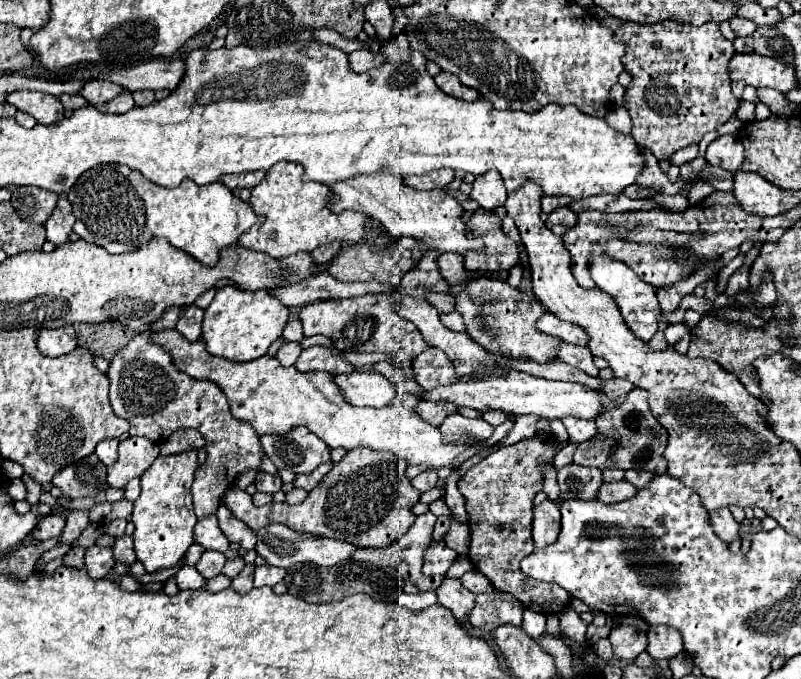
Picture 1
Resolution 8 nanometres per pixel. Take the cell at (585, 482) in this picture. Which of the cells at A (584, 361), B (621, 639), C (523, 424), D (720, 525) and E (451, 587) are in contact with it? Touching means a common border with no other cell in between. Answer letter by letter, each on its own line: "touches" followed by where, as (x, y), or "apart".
A: apart
B: apart
C: apart
D: apart
E: apart

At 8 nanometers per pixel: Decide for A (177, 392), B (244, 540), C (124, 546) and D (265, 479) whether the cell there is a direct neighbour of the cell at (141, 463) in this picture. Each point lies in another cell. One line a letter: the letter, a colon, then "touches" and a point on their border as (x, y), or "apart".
A: touches (146, 438)
B: apart
C: apart
D: apart

